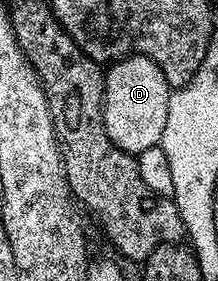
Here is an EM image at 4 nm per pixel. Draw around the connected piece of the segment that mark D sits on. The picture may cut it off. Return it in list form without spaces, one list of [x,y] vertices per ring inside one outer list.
[[[132,54],[109,63],[104,74],[102,92],[102,119],[106,134],[126,154],[143,154],[148,148],[159,145],[164,136],[164,124],[168,124],[168,100],[172,87],[164,76],[160,64],[156,64],[148,56]]]

